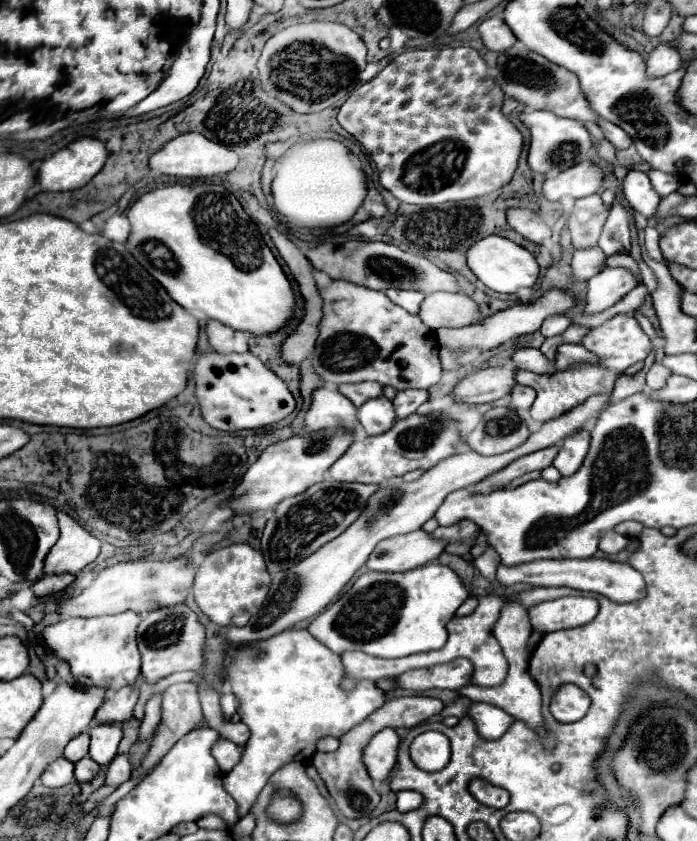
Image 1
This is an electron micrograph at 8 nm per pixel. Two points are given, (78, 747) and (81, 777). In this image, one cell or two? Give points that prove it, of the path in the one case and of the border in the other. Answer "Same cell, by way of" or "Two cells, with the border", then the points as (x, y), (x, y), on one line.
Two cells, with the border (74, 763), (76, 761), (79, 761), (80, 759), (83, 759), (84, 757), (89, 756)

